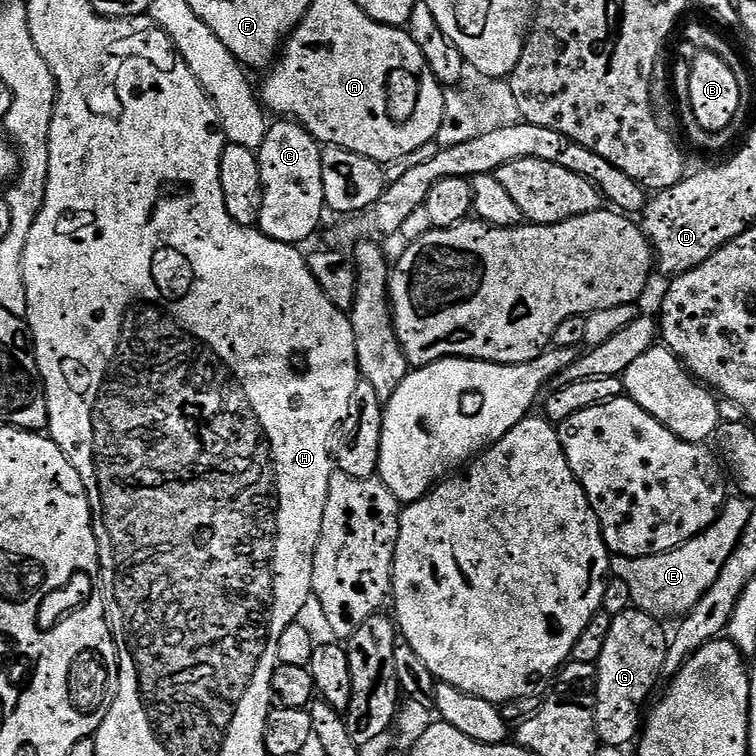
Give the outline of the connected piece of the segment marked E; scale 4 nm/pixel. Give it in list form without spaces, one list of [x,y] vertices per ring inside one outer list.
[[[735,497],[725,499],[723,508],[709,527],[674,550],[657,556],[639,556],[633,560],[628,556],[611,557],[611,575],[630,586],[633,609],[666,620],[668,616],[678,618],[684,615],[701,600],[702,594],[713,585],[714,579],[721,572],[726,558],[736,548],[749,520],[750,508],[746,506],[747,501],[743,497]]]

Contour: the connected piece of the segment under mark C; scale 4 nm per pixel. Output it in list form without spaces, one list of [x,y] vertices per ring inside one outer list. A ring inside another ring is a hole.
[[[280,118],[269,123],[266,138],[258,149],[262,170],[262,210],[258,227],[270,238],[300,246],[319,230],[320,219],[326,215],[321,149],[320,141],[295,120]]]

